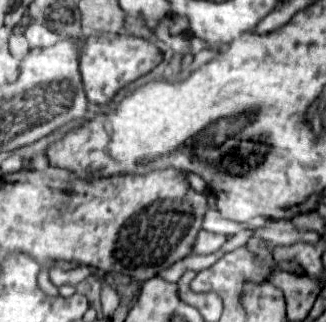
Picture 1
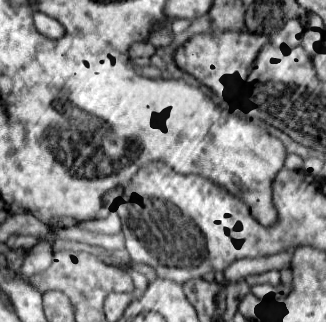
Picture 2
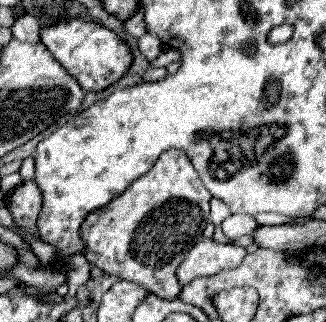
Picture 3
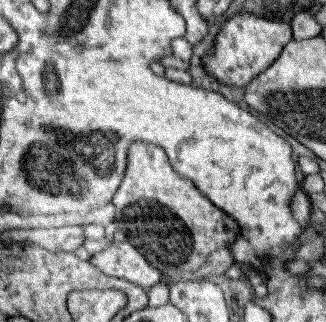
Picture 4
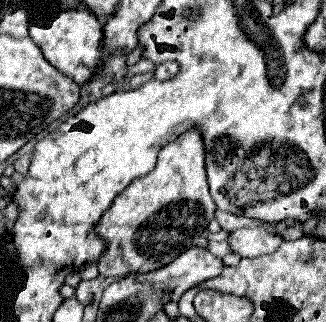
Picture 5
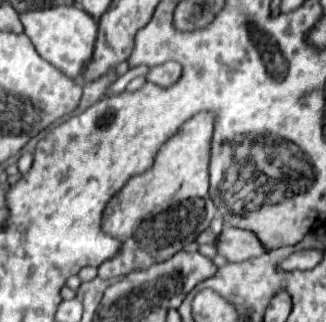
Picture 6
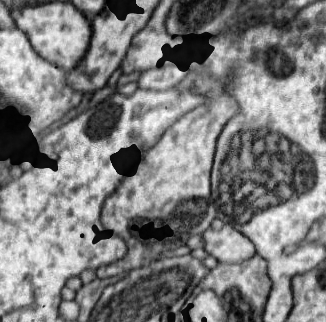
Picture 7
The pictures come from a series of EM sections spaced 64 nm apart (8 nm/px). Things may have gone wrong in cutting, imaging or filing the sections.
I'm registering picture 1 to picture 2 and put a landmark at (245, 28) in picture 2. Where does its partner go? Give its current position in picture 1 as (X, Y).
(80, 28)

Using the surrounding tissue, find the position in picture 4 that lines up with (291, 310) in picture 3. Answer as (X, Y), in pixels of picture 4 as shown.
(34, 310)

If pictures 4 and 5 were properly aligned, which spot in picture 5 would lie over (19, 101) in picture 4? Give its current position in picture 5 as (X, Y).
(306, 101)

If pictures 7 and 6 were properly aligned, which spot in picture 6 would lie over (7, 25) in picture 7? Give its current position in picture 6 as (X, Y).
(7, 25)

